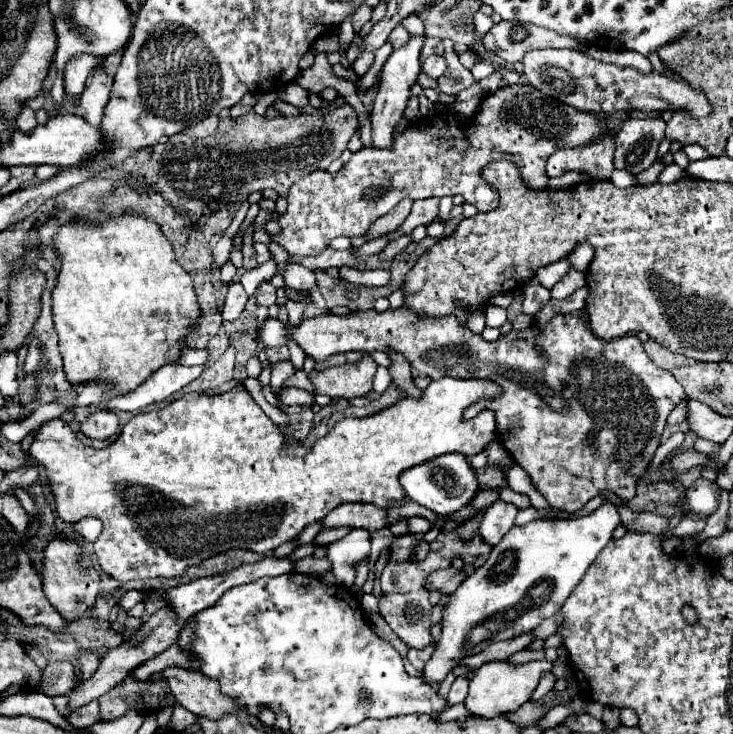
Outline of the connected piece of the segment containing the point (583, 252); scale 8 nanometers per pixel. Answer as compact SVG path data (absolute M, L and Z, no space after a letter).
M579 245L567 259L577 271L587 271L589 261L593 259L593 249L589 249L589 245Z

